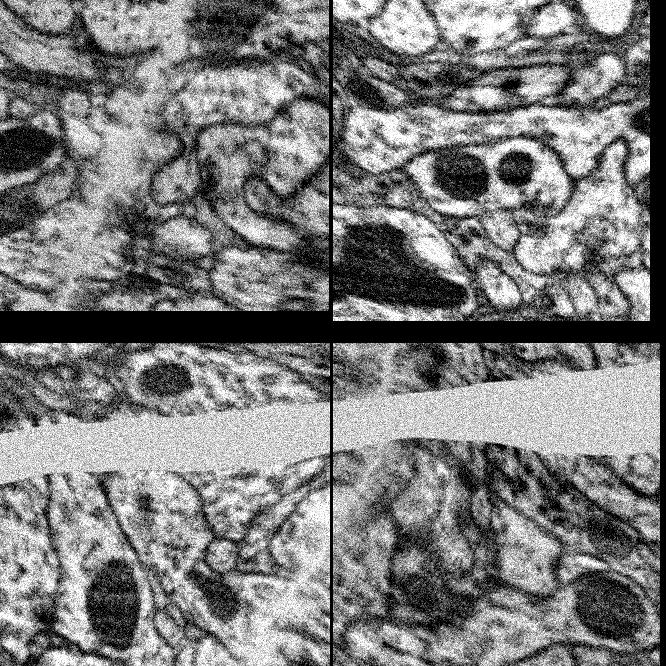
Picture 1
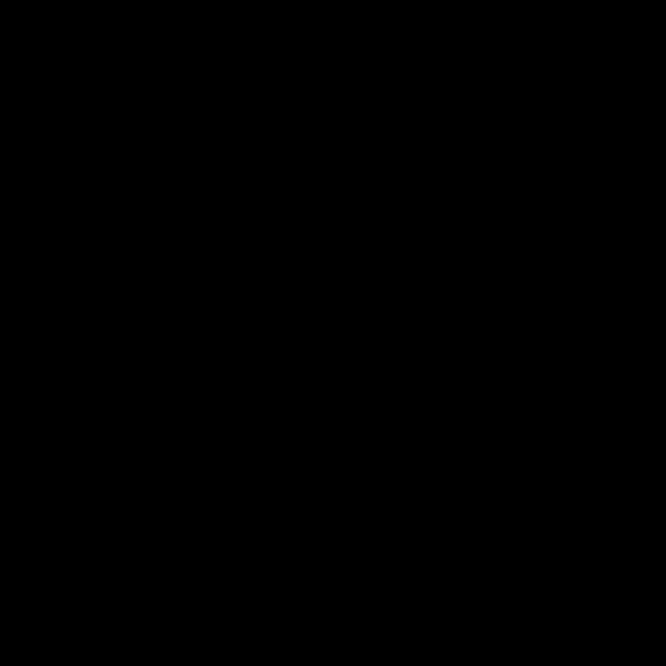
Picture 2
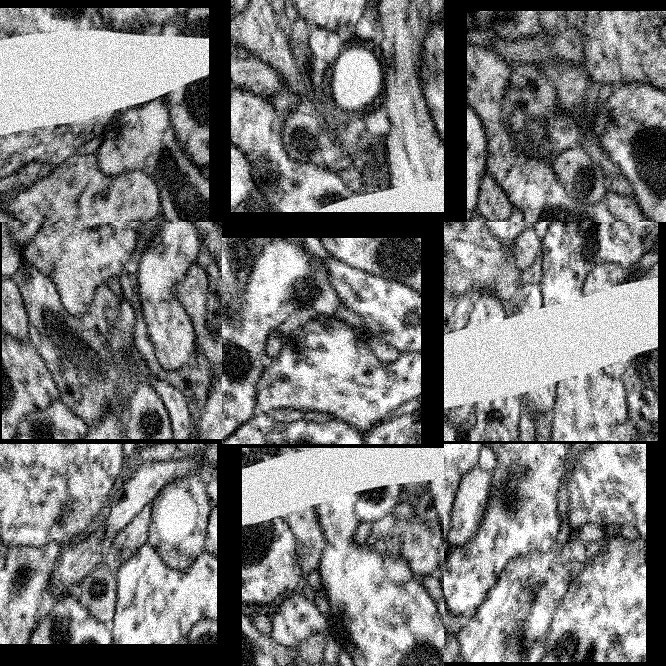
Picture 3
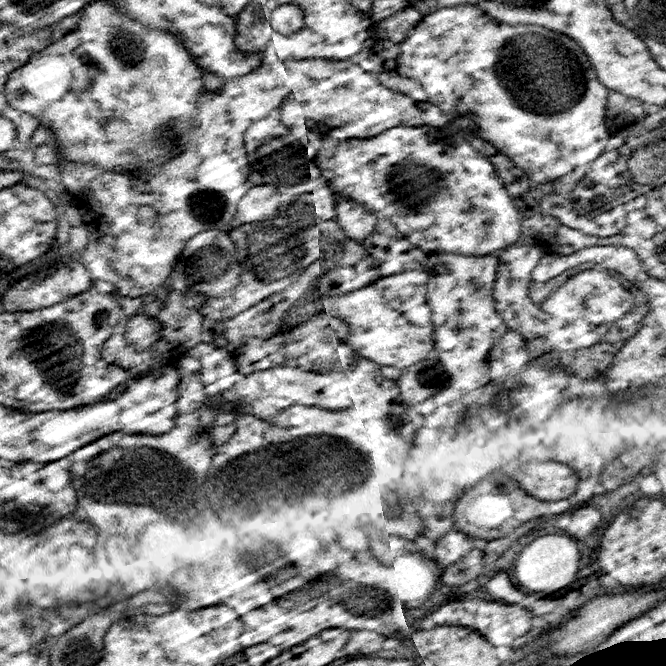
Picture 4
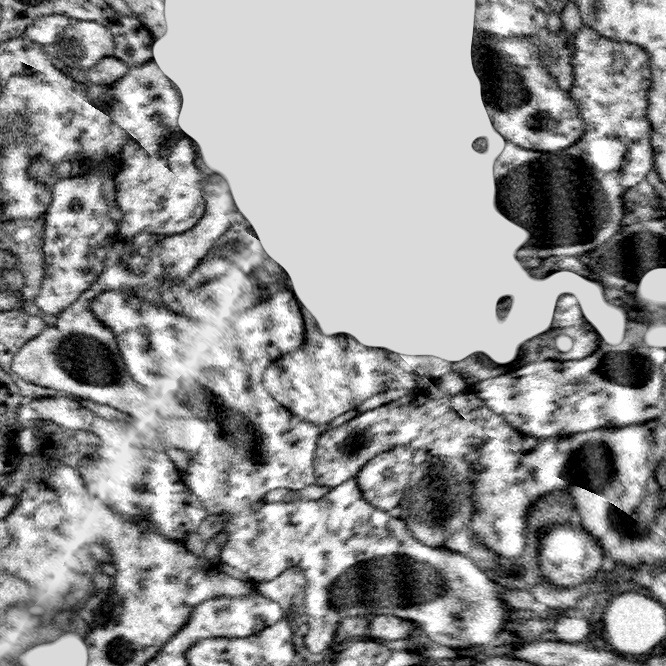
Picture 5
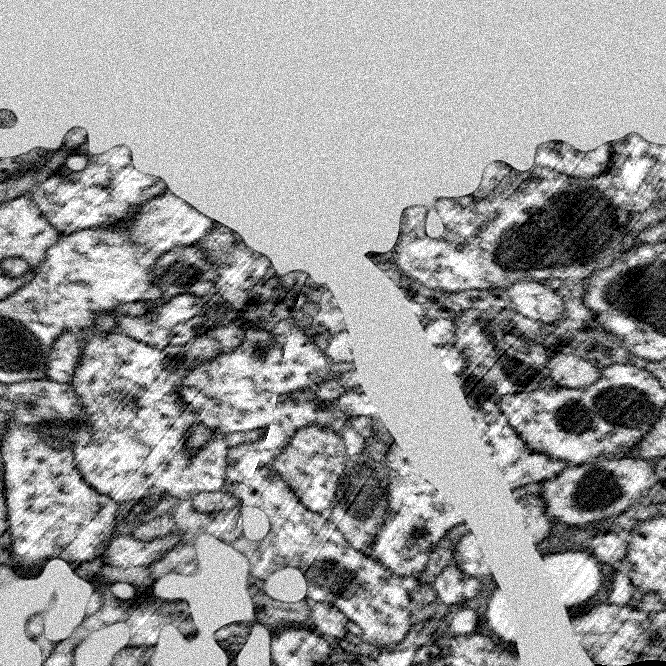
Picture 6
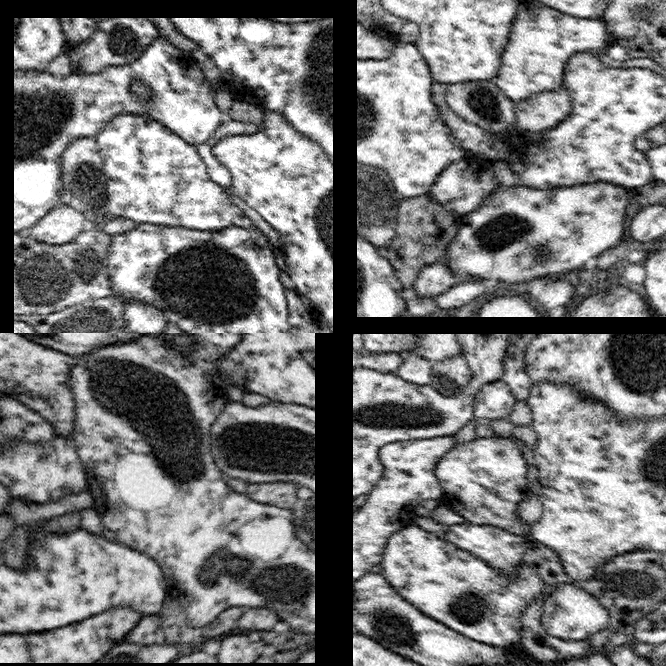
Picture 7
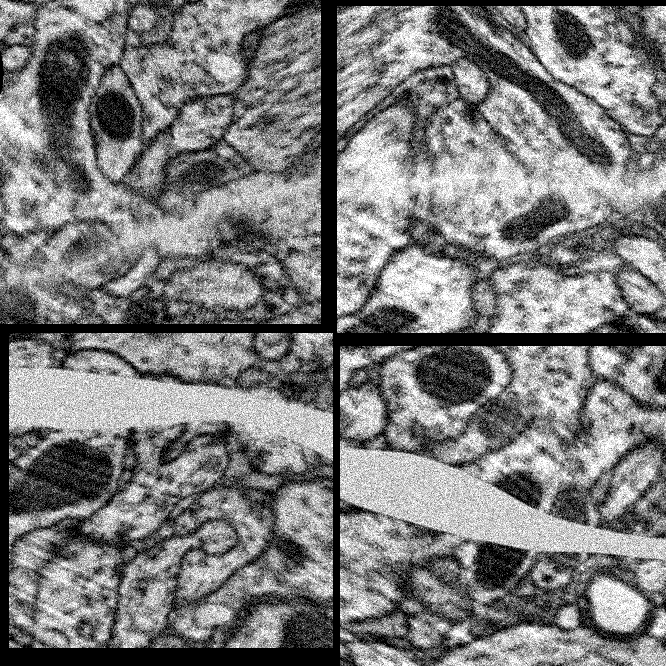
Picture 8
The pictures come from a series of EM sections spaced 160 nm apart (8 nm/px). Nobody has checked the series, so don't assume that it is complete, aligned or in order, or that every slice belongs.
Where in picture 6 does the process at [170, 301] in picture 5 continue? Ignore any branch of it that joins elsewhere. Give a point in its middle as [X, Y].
[151, 327]

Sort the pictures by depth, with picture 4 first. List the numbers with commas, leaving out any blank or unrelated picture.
4, 7, 5, 6, 1, 8, 3

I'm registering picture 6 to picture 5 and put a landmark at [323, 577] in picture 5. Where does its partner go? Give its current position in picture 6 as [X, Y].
[262, 559]

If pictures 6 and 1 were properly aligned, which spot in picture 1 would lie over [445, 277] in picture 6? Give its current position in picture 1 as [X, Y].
[243, 376]

